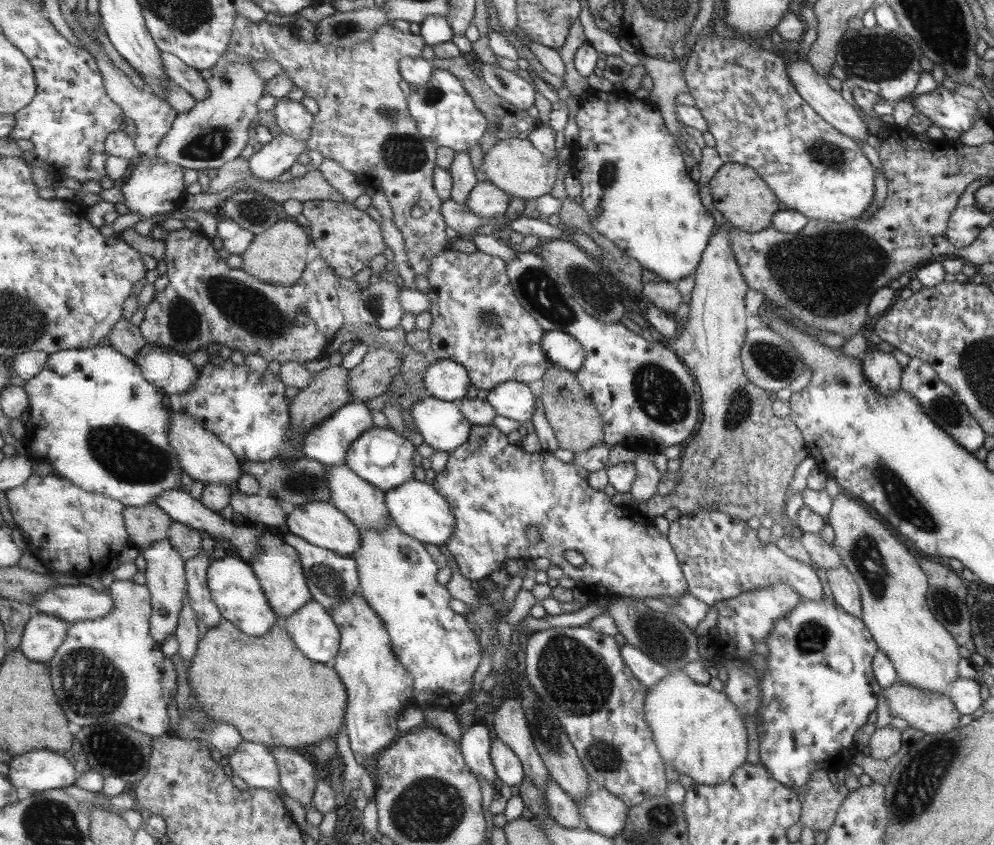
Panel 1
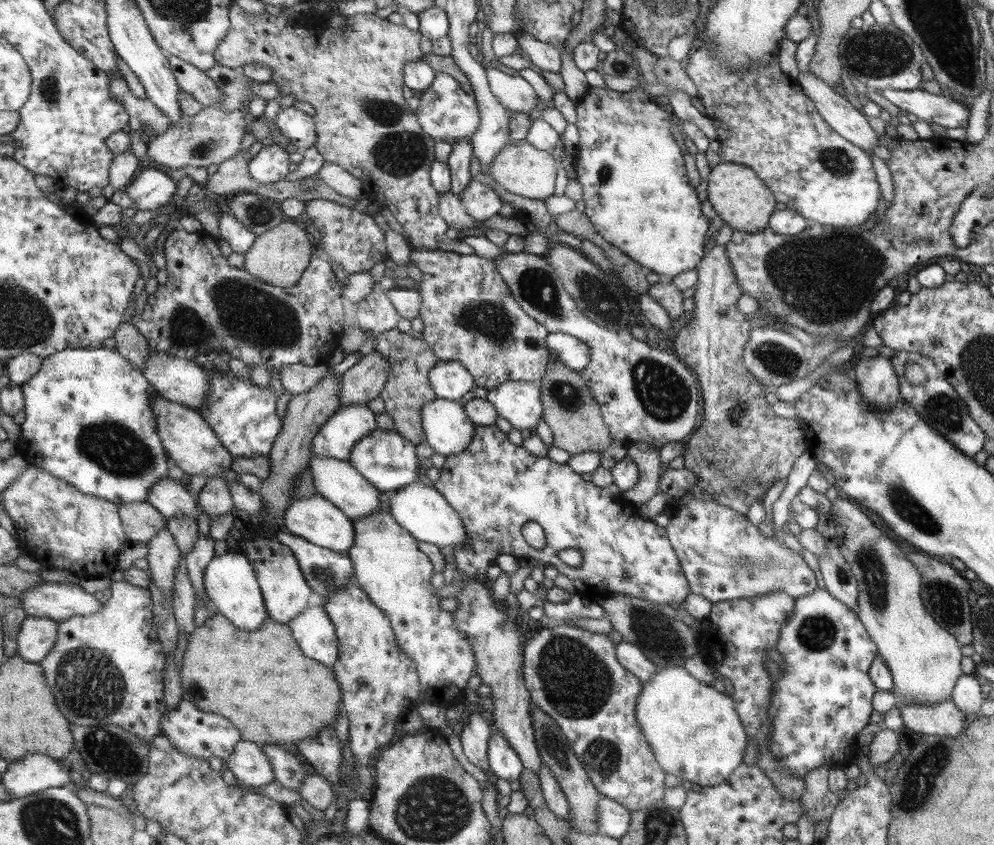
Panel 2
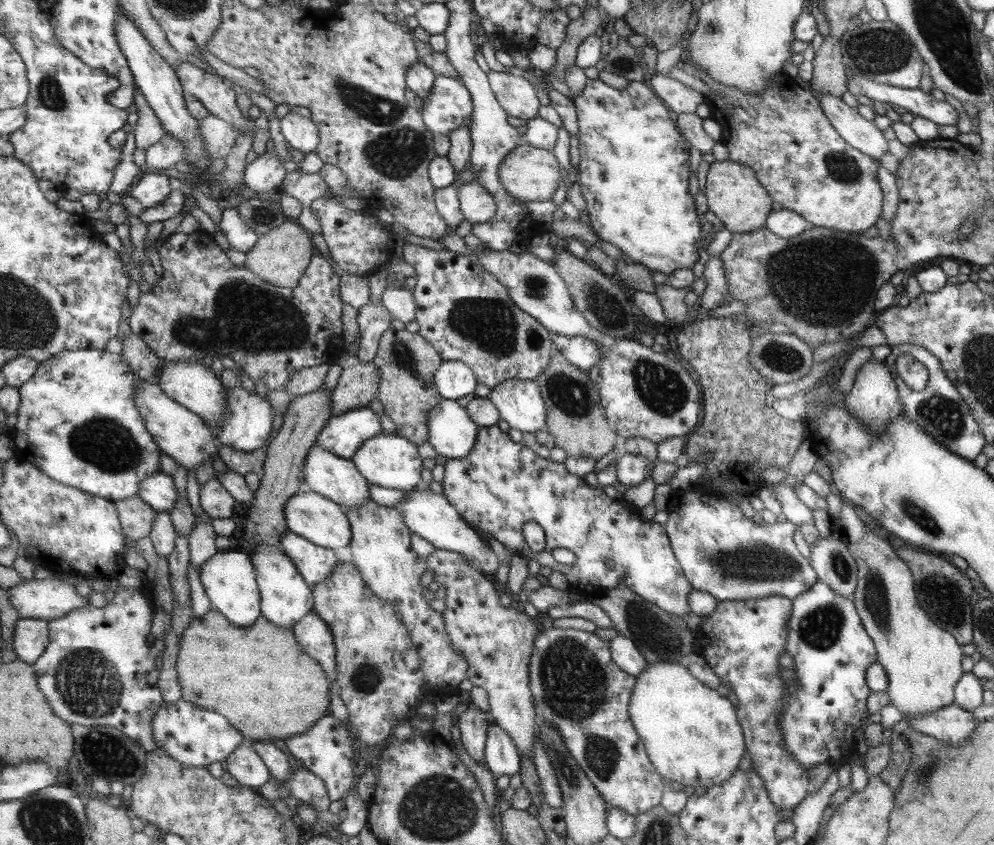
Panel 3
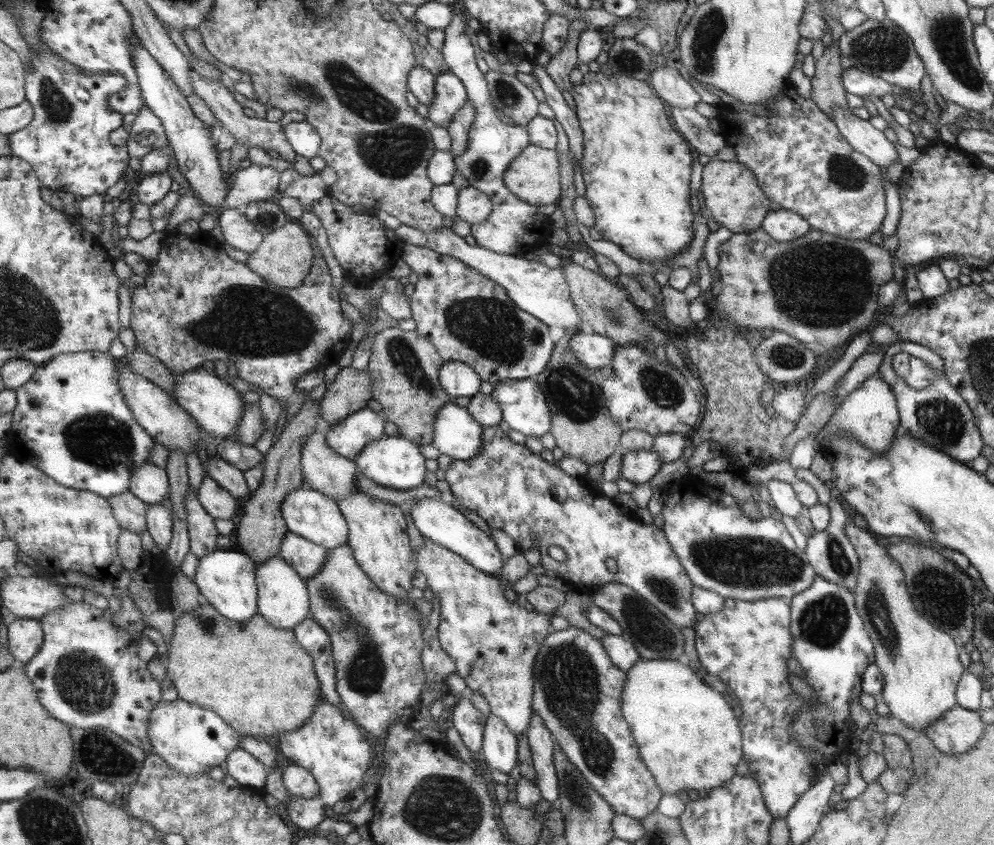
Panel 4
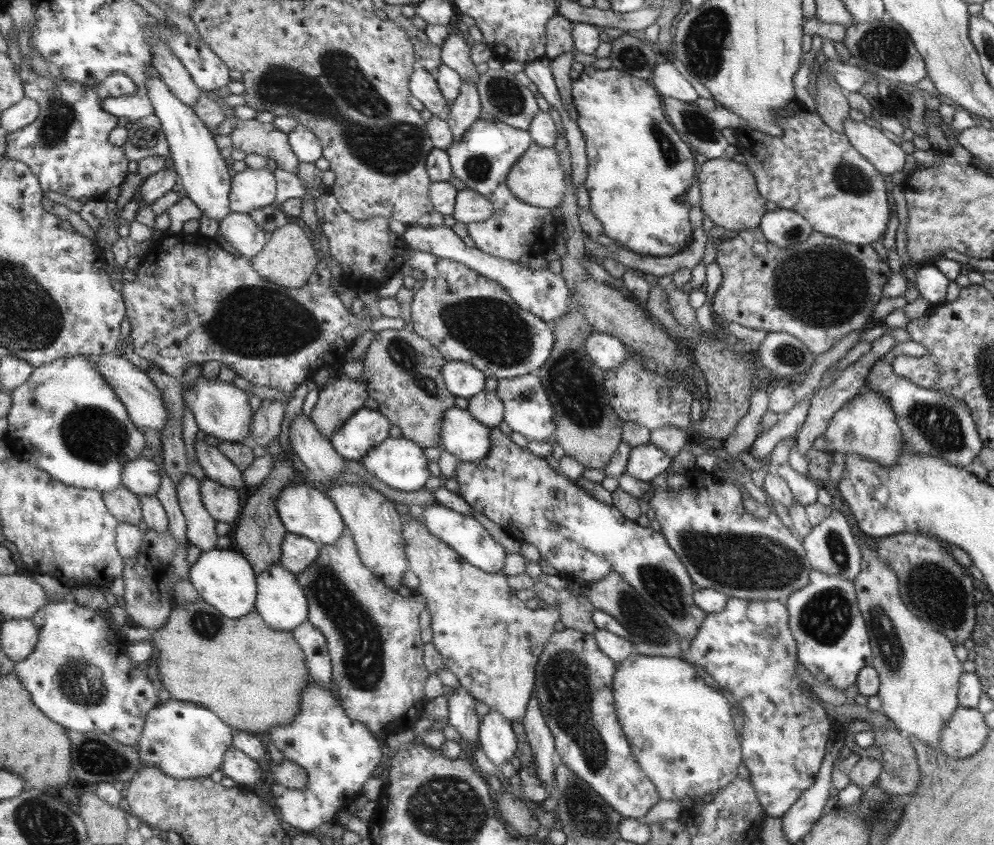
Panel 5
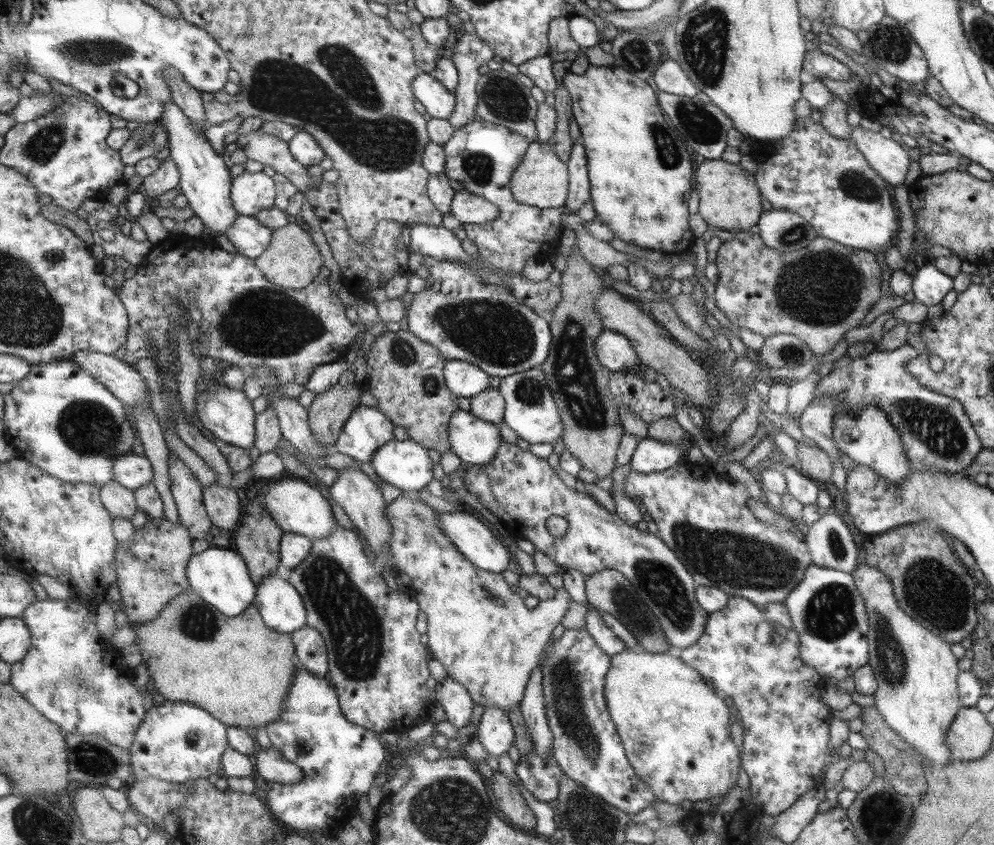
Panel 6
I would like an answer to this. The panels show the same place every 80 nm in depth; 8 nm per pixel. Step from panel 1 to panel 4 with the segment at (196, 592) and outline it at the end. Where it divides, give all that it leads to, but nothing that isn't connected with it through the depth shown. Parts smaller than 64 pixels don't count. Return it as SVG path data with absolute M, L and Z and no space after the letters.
M193 489L185 497L185 508L188 514L192 552L200 560L218 549L217 536L220 532L216 525L217 518L209 514L201 502L199 492L194 492Z

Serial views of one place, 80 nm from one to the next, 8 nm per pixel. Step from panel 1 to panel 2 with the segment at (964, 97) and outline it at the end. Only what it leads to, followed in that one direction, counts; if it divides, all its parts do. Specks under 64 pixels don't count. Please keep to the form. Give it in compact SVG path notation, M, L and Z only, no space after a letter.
M883 89L878 92L887 102L891 102L905 114L913 114L917 119L939 124L943 128L966 128L969 109L951 97L931 94L924 89L912 91Z

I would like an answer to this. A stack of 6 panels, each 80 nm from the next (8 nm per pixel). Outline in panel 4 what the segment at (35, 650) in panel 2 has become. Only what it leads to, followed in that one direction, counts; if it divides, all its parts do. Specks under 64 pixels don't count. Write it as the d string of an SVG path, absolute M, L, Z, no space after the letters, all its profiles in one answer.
M9 619L9 650L18 664L33 660L43 646L44 628L37 619Z

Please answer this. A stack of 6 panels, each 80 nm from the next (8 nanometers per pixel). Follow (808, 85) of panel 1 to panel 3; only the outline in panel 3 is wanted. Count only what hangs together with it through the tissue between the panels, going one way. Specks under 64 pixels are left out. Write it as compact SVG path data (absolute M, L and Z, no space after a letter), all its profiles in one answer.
M827 92L822 94L819 103L833 128L853 148L875 160L887 152L887 140L871 122L859 116L856 107L845 106L841 100L829 96Z

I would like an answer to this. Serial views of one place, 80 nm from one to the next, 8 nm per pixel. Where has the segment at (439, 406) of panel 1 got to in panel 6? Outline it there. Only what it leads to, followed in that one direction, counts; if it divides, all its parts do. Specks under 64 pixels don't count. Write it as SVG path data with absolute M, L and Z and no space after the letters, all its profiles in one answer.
M458 409L449 419L451 452L465 466L489 465L500 448L499 428L469 411Z

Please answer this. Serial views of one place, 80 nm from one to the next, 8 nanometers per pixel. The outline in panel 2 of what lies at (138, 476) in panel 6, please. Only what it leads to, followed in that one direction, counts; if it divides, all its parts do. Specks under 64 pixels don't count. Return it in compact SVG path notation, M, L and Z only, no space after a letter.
M167 477L156 482L148 492L149 501L167 519L176 516L188 516L197 520L199 502L189 494L189 490L180 481Z

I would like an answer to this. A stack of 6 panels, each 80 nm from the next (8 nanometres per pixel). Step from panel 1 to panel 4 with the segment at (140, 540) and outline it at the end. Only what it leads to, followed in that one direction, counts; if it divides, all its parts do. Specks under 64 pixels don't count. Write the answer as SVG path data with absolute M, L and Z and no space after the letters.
M130 490L108 498L123 529L141 534L148 530L148 504Z

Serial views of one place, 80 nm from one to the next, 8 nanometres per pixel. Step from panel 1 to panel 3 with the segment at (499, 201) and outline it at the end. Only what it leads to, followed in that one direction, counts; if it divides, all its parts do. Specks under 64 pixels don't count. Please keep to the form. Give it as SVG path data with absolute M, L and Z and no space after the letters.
M472 180L469 184L458 186L459 211L463 219L471 223L488 222L495 212L495 203L489 193Z

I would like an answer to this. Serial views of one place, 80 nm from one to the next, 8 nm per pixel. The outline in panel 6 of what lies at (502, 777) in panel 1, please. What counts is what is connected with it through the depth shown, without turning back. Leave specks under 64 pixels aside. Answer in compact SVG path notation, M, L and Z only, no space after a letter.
M485 707L479 716L479 725L473 737L482 744L485 752L495 758L507 753L514 742L514 731L508 713L499 708Z

